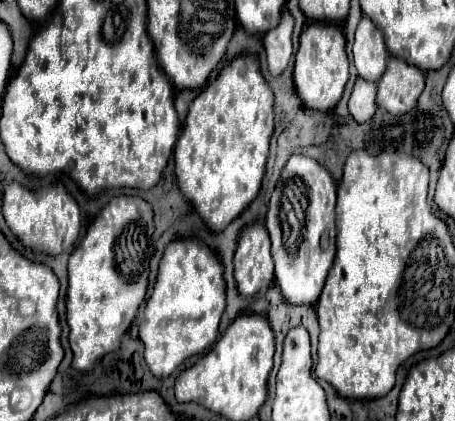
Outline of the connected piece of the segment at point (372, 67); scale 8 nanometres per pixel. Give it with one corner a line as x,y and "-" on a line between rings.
363,17
353,43
353,63
359,71
359,77
367,81
379,81
387,69
389,53
383,43
383,33
377,29
369,17

